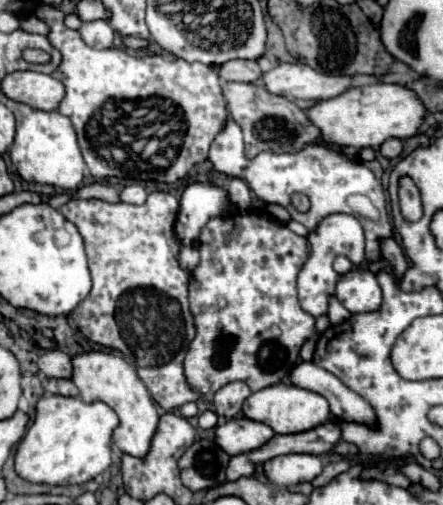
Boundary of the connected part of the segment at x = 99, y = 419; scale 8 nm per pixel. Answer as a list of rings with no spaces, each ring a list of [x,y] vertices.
[[[48,394],[38,400],[34,424],[16,450],[16,472],[36,484],[84,484],[110,466],[112,432],[116,426],[118,416],[104,402],[82,402],[80,398]]]

